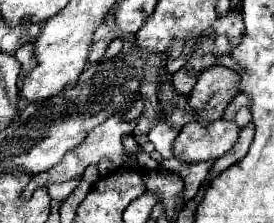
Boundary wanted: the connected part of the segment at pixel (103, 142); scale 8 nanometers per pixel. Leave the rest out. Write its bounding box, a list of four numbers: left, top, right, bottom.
[22,116,136,198]

